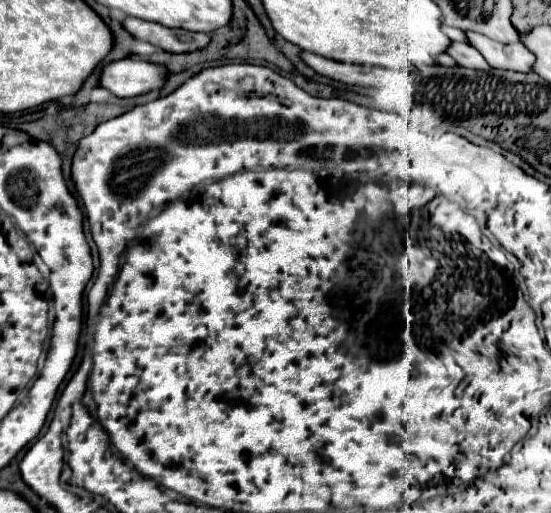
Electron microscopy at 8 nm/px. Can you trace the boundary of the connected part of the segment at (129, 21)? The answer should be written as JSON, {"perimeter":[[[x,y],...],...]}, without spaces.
{"perimeter":[[[125,17],[123,27],[141,41],[161,47],[169,53],[189,53],[205,47],[209,43],[207,33],[193,33],[185,29],[169,29],[151,21],[143,21],[137,17]]]}

